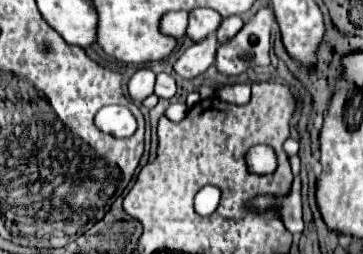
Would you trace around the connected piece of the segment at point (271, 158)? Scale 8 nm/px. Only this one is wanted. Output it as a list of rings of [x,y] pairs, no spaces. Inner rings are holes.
[[[257,144],[251,146],[251,150],[245,154],[245,164],[251,174],[267,176],[277,170],[277,154],[275,150],[271,150],[271,146]]]

